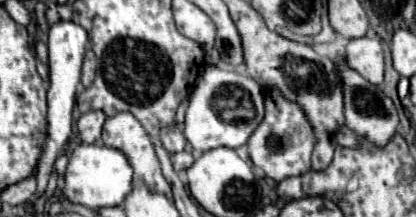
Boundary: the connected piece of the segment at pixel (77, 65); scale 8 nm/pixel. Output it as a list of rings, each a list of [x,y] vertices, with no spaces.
[[[56,22],[50,28],[50,38],[48,38],[48,66],[50,66],[50,86],[48,86],[48,140],[38,164],[38,194],[42,196],[48,184],[48,178],[52,174],[54,160],[58,152],[64,148],[68,142],[68,136],[72,132],[72,108],[74,108],[74,98],[76,98],[76,88],[80,84],[80,70],[82,70],[82,60],[84,60],[84,50],[86,50],[88,34],[82,26],[74,22]]]

